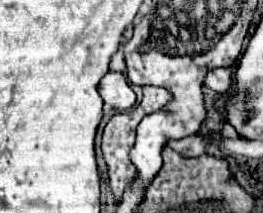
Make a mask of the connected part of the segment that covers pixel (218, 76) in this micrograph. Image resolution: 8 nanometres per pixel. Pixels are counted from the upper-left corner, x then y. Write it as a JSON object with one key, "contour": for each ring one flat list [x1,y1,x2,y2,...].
{"contour":[[214,68,204,76,204,86,220,94,226,94,230,90,230,84,232,84,232,70,226,68]]}

